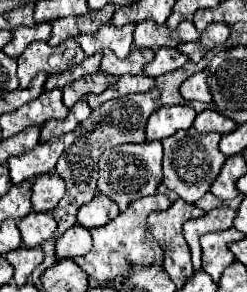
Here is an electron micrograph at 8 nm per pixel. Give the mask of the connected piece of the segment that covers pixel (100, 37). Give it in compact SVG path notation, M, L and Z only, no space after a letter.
M103 25L95 33L85 33L77 37L77 43L85 51L85 55L93 55L103 49L115 51L119 59L125 59L131 51L133 45L133 29L135 25L123 25L123 27L113 27L113 25Z

